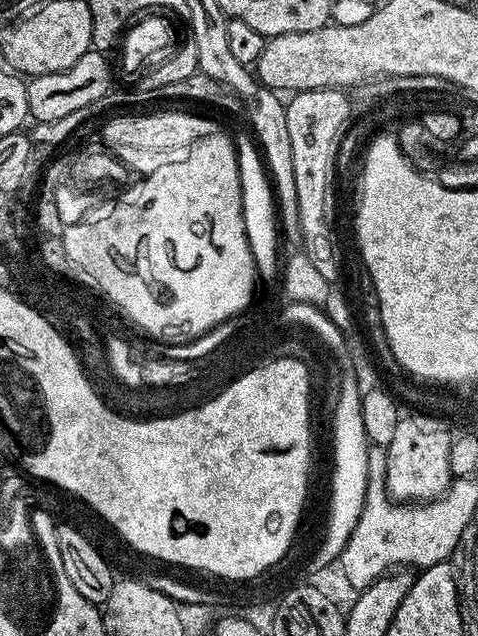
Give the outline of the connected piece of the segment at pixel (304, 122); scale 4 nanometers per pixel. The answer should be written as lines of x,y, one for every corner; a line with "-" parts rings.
344,89
302,90
288,99
285,107
288,135
291,136
299,221
302,225
303,252
314,262
320,275
336,283
341,266
333,259
333,230
329,227
329,209
333,206
333,181
339,175
337,153
345,130
355,114
355,106

